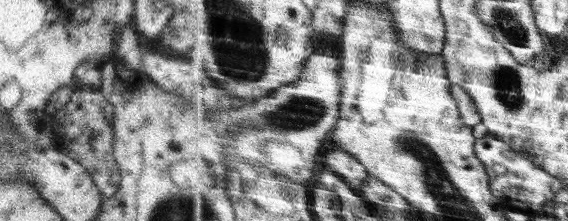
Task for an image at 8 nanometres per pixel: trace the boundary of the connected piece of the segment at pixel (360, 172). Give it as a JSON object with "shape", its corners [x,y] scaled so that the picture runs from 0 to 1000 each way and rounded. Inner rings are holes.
{"shape":[[[590,656],[581,665],[572,706],[576,706],[576,742],[590,769],[590,783],[597,778],[597,792],[607,796],[613,824],[625,833],[627,855],[641,851],[641,828],[650,810],[651,783],[646,751],[623,697]]]}

